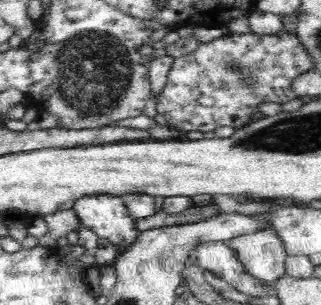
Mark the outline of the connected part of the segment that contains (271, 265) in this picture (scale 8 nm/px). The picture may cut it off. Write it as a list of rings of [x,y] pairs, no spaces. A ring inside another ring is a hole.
[[[273,228],[265,230],[265,232],[259,232],[259,234],[237,236],[237,238],[233,238],[233,240],[225,243],[232,250],[232,254],[235,255],[236,260],[243,267],[245,273],[251,279],[255,279],[259,283],[260,288],[274,288],[278,281],[286,276],[284,262],[287,256]]]

